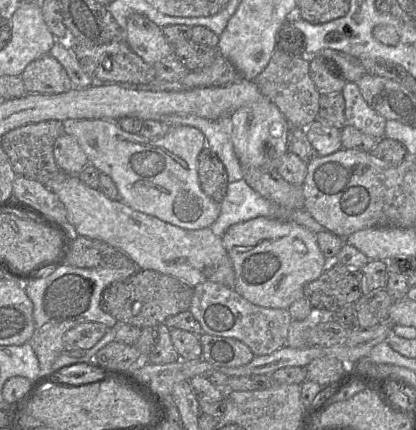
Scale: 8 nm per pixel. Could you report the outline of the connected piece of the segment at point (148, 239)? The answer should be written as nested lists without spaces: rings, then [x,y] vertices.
[[[61,169],[44,186],[56,194],[64,205],[67,212],[67,223],[76,235],[94,241],[102,241],[122,250],[131,258],[139,270],[151,270],[169,275],[190,287],[195,287],[207,281],[220,283],[229,288],[235,287],[233,263],[223,246],[222,238],[216,236],[210,228],[187,230],[164,222],[157,217],[135,211],[121,201],[109,199],[99,189],[88,187],[81,182],[78,175],[67,174]]]

